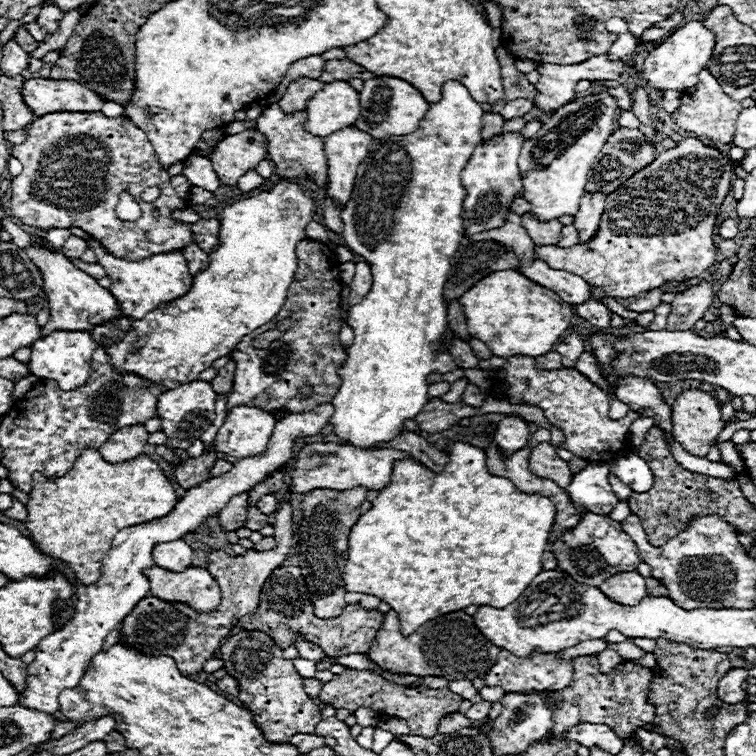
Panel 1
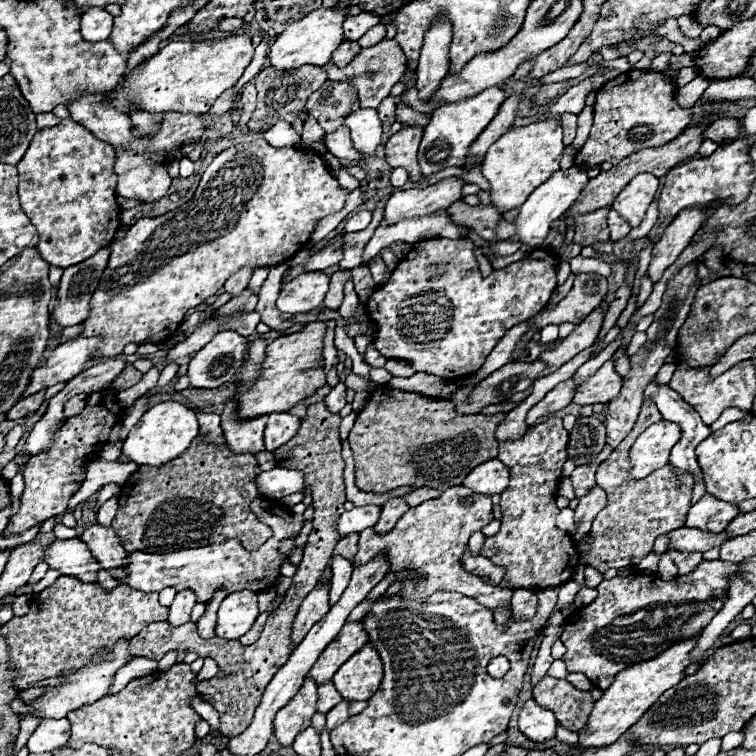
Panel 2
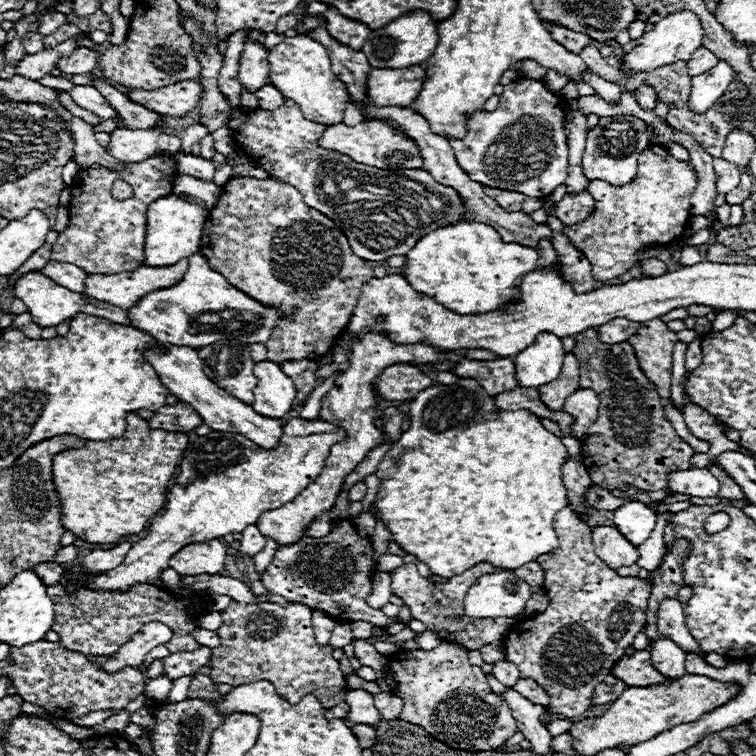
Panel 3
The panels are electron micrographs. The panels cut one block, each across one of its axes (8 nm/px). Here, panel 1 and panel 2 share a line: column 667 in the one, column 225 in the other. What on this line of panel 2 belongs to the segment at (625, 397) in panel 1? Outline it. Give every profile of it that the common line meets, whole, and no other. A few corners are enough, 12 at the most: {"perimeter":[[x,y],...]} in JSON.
{"perimeter":[[238,394],[222,412],[232,452],[264,450],[268,416],[238,418]]}

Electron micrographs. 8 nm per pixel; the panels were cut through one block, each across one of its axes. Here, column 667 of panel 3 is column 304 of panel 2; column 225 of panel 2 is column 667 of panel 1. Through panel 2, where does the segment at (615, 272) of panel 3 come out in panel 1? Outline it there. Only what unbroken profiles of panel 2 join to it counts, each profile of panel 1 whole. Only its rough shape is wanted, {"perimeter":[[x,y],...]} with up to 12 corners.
{"perimeter":[[698,138],[612,194],[614,232],[536,246],[638,298],[716,264],[734,166]]}

